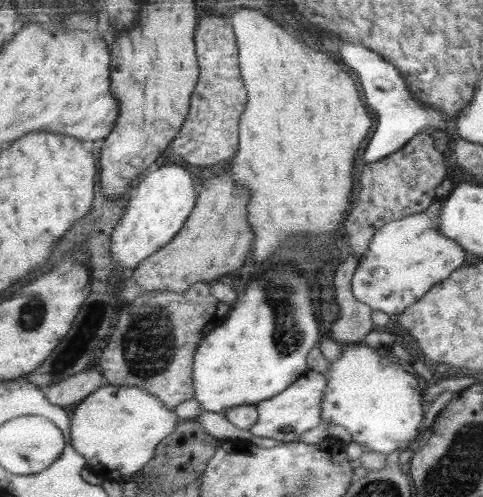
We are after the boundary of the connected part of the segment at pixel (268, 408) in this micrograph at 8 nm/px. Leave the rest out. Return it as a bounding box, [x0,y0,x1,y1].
[249,370,325,442]

